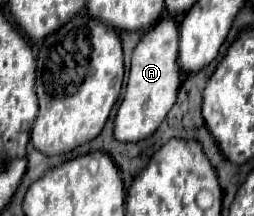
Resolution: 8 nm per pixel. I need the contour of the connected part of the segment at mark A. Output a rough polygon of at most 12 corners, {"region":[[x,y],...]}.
{"region":[[161,19],[133,49],[113,133],[157,131],[183,73],[179,29]]}

